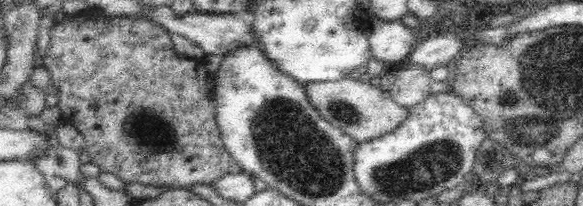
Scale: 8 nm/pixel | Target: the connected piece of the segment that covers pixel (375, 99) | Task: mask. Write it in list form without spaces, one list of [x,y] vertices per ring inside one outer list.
[[[349,76],[334,82],[305,83],[303,88],[311,106],[319,115],[349,135],[355,142],[378,139],[381,135],[393,131],[407,117],[406,107],[395,103],[389,91],[369,84],[367,78],[355,80]]]

